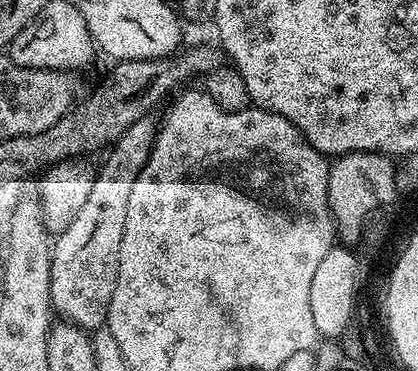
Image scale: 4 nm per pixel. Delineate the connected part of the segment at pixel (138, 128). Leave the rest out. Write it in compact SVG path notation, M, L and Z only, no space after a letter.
M149 115L138 119L134 127L122 131L120 138L107 150L104 166L95 170L86 203L79 208L69 229L59 233L51 242L50 295L53 310L85 331L95 331L107 322L114 283L118 279L126 203L130 203L130 191L156 145L158 121L154 118Z

